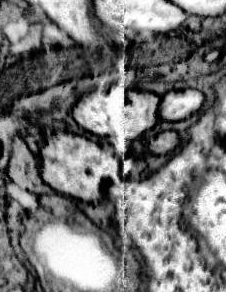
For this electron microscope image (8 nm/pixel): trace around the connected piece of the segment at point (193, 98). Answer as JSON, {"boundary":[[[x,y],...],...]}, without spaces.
{"boundary":[[[182,89],[182,91],[168,91],[160,97],[158,119],[160,121],[180,121],[190,117],[192,113],[200,111],[204,103],[204,95],[196,89]]]}

